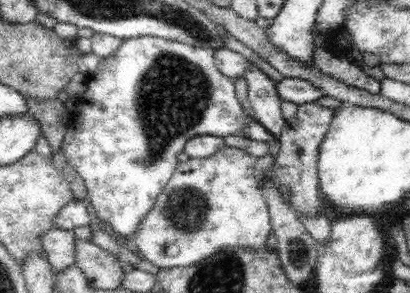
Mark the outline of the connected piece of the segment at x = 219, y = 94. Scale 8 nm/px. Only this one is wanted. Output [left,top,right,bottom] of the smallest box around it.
[61,36,275,245]

